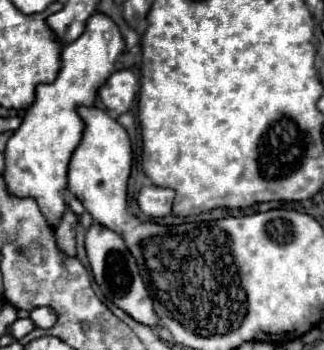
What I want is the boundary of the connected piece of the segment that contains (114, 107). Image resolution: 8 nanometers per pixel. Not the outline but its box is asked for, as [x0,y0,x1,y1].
[98,70,138,114]

